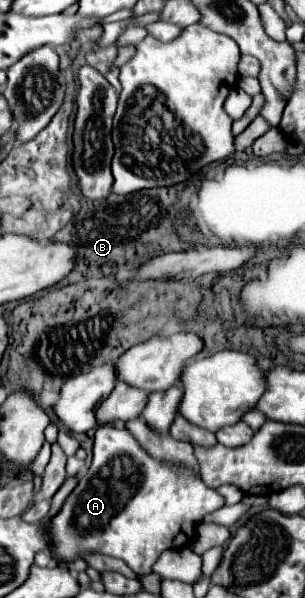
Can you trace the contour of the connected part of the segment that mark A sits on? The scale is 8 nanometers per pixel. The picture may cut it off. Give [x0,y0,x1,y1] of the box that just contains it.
[47,425,225,575]

